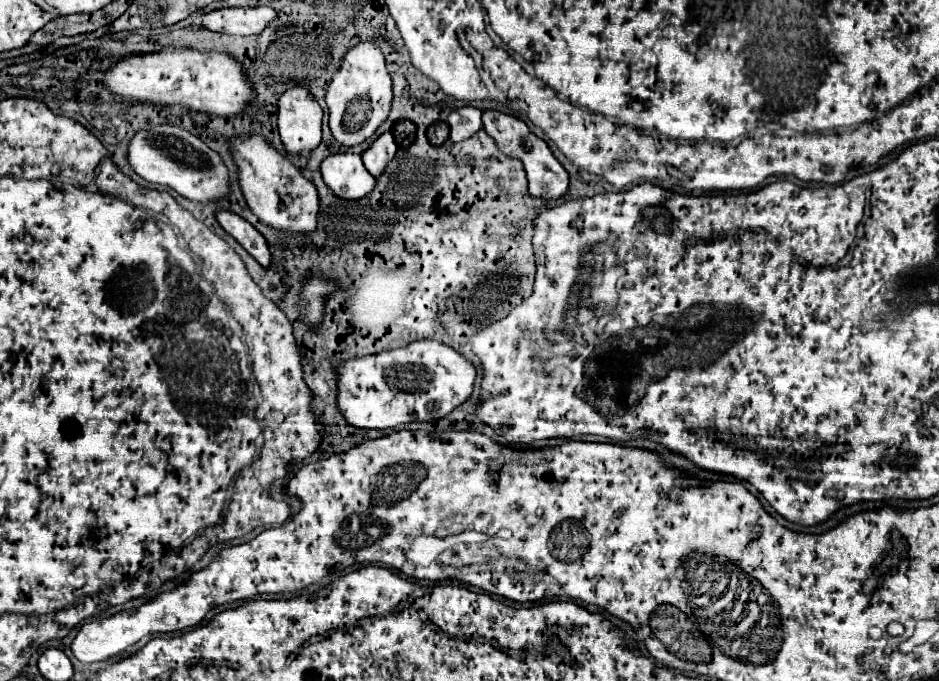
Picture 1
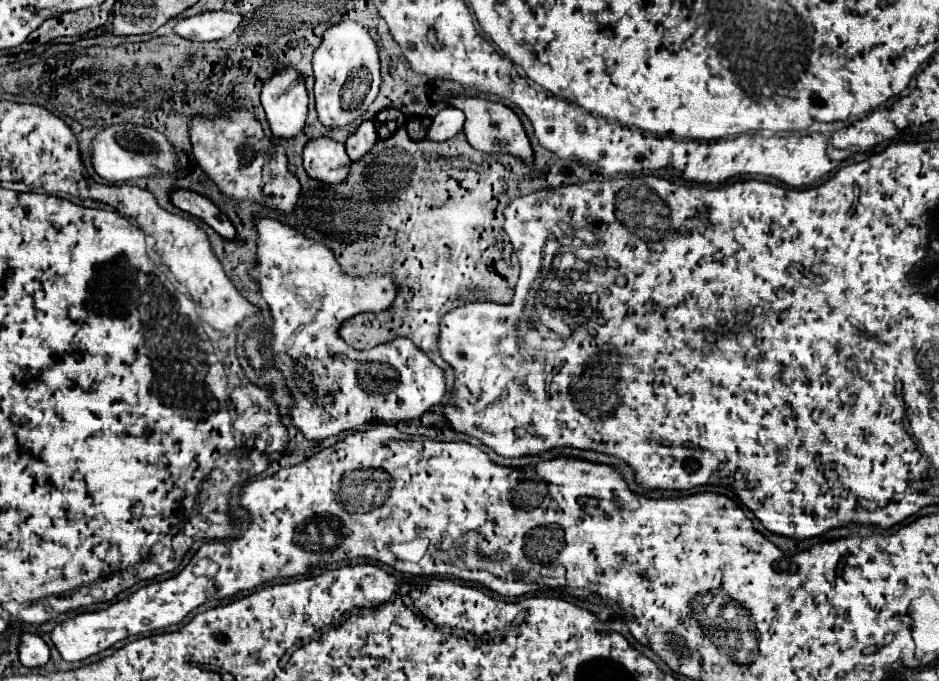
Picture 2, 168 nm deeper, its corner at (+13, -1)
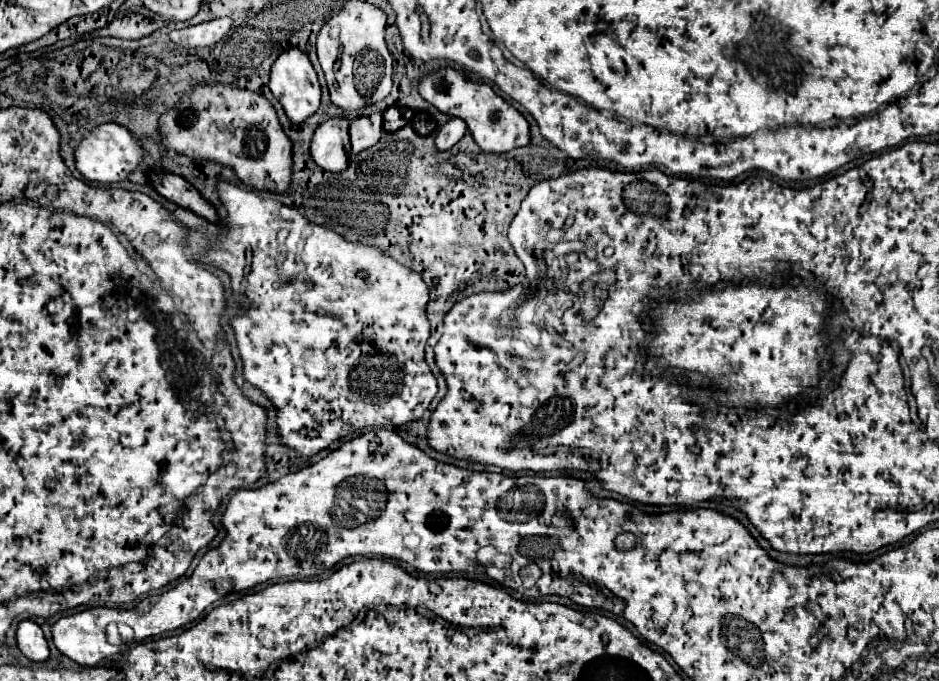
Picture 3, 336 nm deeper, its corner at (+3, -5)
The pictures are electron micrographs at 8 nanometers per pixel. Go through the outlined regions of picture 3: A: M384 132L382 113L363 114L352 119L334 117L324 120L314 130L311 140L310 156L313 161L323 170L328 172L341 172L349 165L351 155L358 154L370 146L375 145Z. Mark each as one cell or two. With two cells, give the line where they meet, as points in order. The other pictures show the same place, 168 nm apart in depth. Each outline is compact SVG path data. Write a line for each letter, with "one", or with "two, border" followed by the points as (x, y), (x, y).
A: two, border (351, 119), (347, 129), (350, 144), (348, 151), (351, 154)

